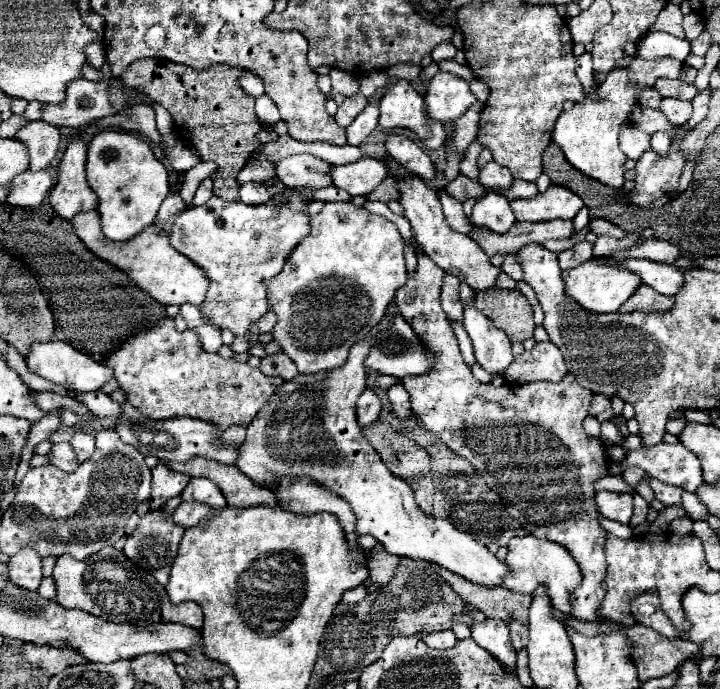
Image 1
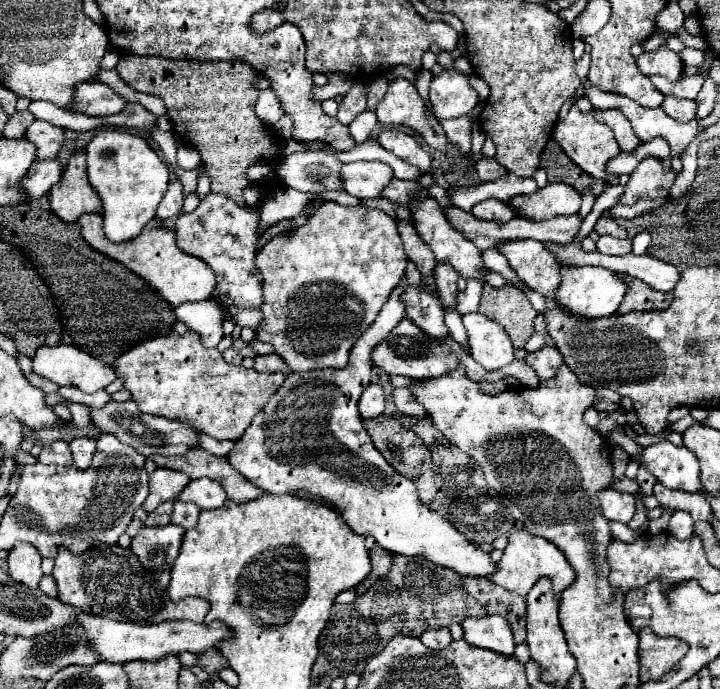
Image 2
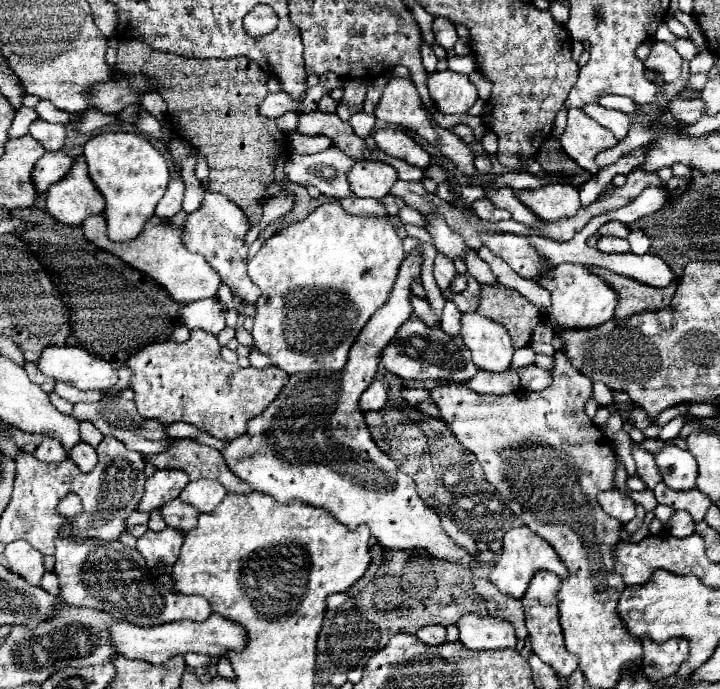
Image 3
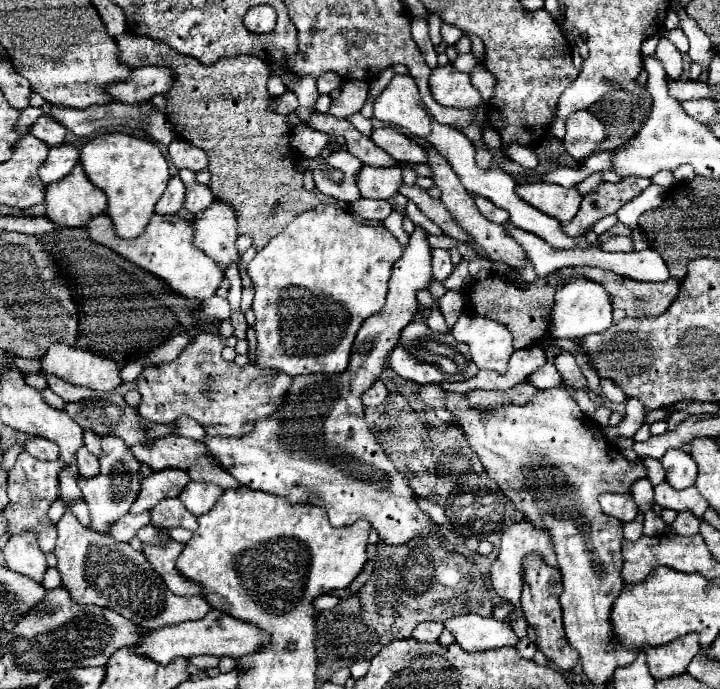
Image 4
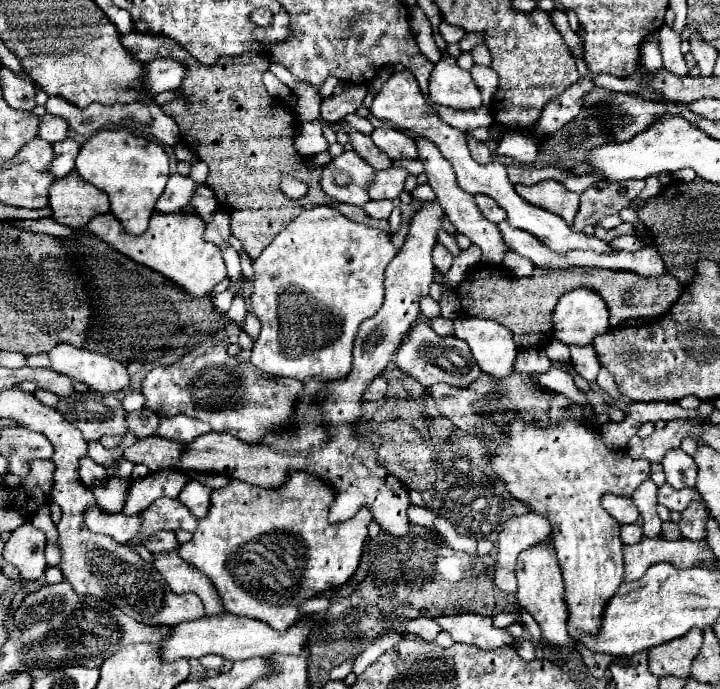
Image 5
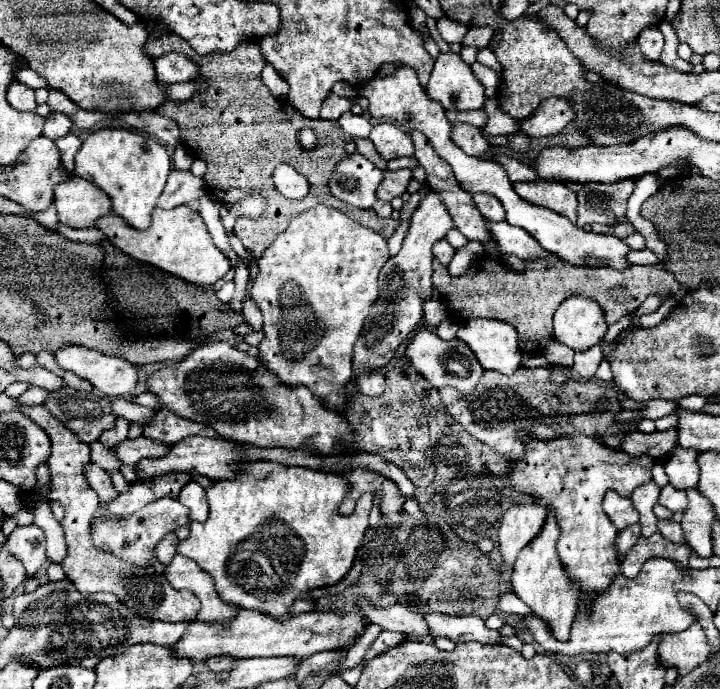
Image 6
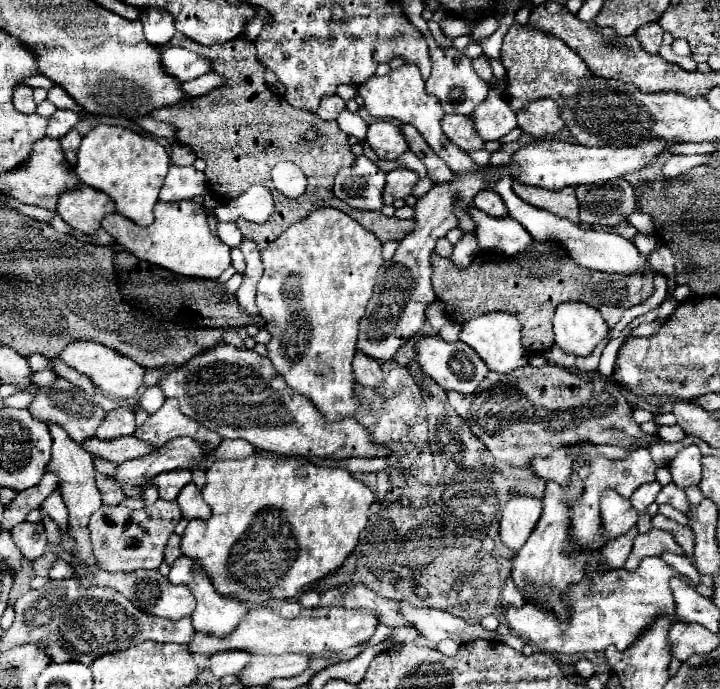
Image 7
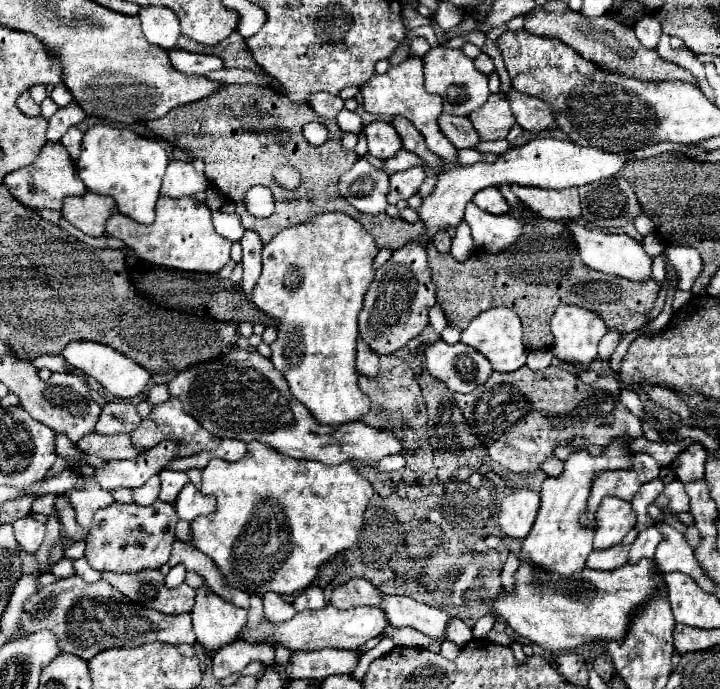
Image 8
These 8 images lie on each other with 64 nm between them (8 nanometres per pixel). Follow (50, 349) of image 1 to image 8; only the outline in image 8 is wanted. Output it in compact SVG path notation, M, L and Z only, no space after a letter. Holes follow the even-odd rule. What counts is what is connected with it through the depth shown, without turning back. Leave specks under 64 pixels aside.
M74 342L70 346L64 348L62 356L66 358L66 362L92 376L94 380L98 380L112 396L116 398L134 398L138 394L142 394L150 382L150 372L146 368L142 368L140 364L136 364L132 358L120 354L118 350L114 350L112 346L106 346L106 344L98 344L98 342Z

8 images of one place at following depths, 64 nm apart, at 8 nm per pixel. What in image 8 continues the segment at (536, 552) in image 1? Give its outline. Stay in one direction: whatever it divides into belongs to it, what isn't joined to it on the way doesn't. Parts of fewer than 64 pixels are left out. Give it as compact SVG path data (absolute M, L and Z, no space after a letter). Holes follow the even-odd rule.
M514 488L504 496L498 512L498 524L506 536L526 538L540 506L540 494L528 488Z

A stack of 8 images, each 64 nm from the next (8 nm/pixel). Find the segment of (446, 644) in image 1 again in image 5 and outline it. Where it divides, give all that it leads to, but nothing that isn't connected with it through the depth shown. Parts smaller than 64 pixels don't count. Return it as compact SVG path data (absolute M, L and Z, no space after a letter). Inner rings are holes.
M428 616L400 620L400 626L402 626L404 634L414 634L414 636L420 636L420 638L424 638L428 642L432 642L436 638L436 634L440 632L440 626Z

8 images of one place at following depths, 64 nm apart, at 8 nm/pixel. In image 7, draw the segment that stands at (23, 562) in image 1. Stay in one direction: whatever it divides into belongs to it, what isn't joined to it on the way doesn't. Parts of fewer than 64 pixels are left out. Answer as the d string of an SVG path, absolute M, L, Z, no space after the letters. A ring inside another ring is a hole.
M20 522L12 528L12 538L16 542L16 546L20 548L20 552L24 554L24 558L28 560L36 560L38 556L42 556L44 546L46 546L46 530L40 522Z

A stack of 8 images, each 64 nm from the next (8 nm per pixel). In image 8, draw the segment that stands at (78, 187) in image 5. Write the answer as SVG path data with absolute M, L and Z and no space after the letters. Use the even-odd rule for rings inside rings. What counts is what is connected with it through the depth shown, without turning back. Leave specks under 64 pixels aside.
M86 192L84 196L68 198L64 200L62 216L82 230L88 236L104 236L106 232L106 220L110 216L118 214L118 206L112 198L100 196L94 192Z

